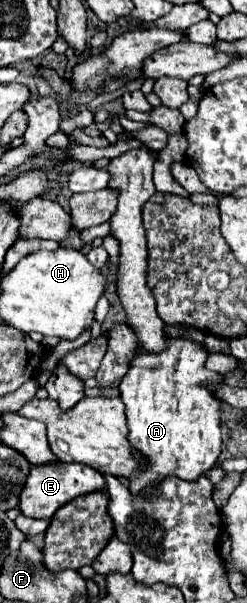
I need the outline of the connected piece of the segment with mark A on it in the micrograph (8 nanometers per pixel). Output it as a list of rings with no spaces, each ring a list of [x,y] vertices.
[[[167,338],[167,350],[161,354],[145,354],[137,348],[137,356],[119,386],[121,400],[125,402],[129,444],[143,458],[137,474],[129,478],[133,496],[151,496],[145,490],[155,490],[167,476],[195,482],[215,466],[221,454],[221,402],[199,384],[219,382],[223,374],[207,370],[205,358],[205,346],[191,340]]]

